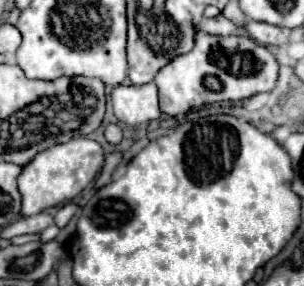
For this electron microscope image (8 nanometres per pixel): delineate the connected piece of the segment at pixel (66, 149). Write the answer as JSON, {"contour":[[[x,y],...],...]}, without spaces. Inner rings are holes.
{"contour":[[[85,136],[71,138],[65,144],[57,144],[57,146],[51,146],[49,150],[43,150],[23,168],[19,176],[19,192],[23,196],[21,214],[33,216],[51,206],[73,200],[87,184],[91,184],[97,178],[97,174],[103,168],[103,160],[105,156],[103,156],[101,144]]]}

